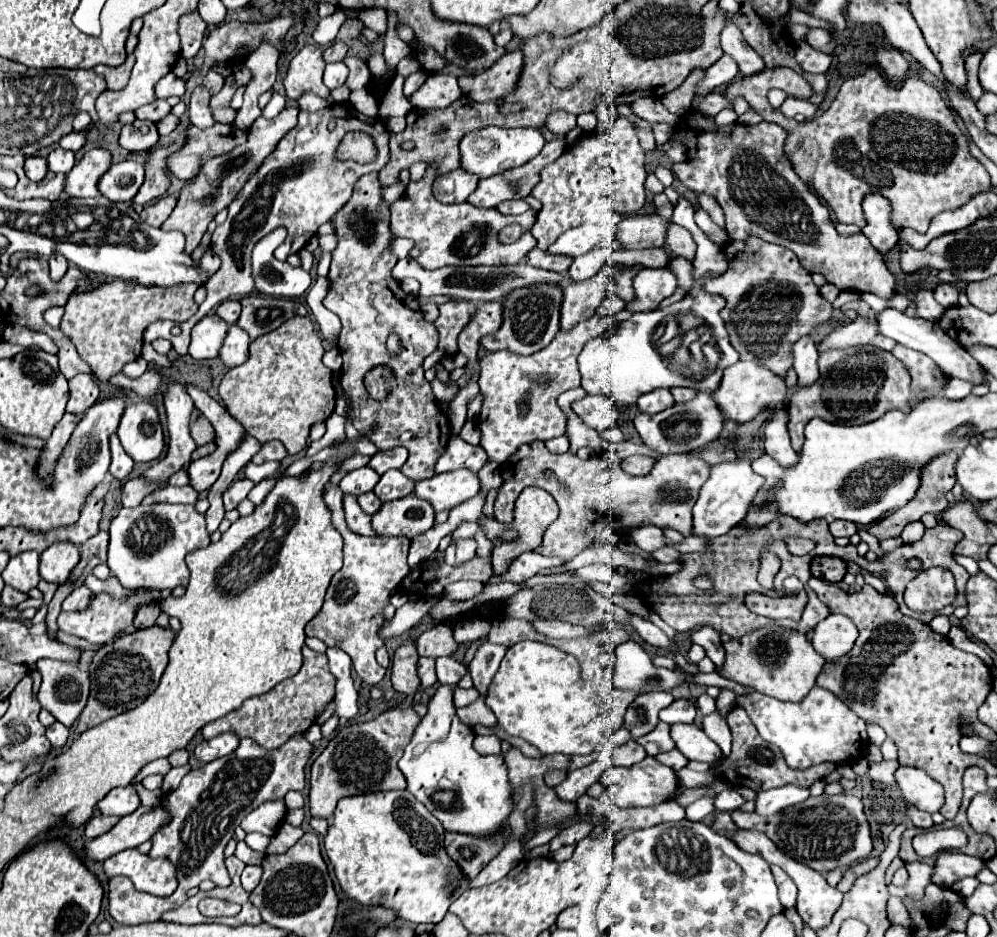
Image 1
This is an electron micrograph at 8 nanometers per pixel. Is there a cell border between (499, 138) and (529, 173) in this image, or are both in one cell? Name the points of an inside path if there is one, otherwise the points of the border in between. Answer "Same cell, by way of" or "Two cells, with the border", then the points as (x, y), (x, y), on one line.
Two cells, with the border (480, 178), (492, 177), (493, 175), (503, 173), (503, 171), (524, 165), (527, 161), (531, 161), (533, 157), (536, 157), (546, 143)

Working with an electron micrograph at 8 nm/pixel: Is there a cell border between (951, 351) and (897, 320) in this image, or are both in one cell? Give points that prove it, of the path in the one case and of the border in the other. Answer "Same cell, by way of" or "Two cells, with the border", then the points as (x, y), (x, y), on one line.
Same cell, by way of (924, 338)

